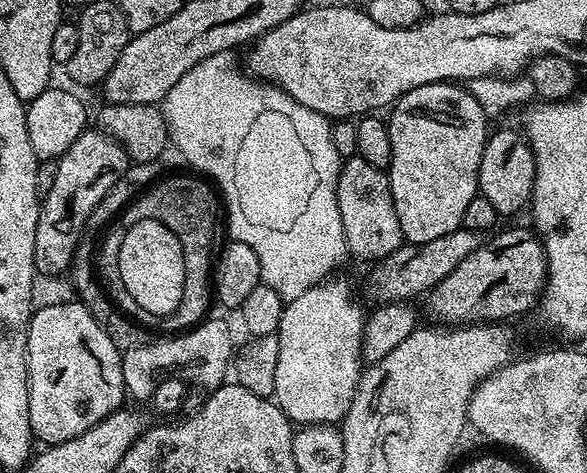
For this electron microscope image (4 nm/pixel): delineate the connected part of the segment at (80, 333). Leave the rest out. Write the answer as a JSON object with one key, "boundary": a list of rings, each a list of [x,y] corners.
{"boundary":[[[51,303],[32,314],[27,330],[27,388],[31,434],[43,445],[69,441],[124,406],[121,353],[82,303]]]}

